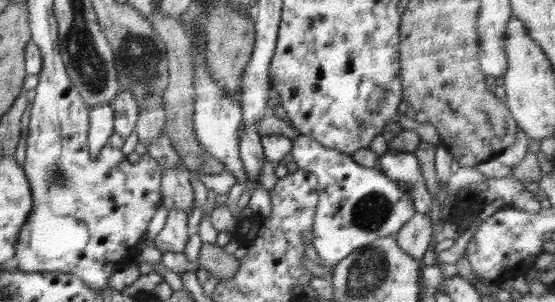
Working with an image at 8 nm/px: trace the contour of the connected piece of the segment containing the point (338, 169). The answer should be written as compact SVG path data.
M302 134L294 138L291 153L299 169L310 171L318 177L320 191L312 245L322 259L322 266L332 268L354 250L396 234L417 213L413 196L407 192L404 183L392 180L374 167L358 164L351 155L328 148Z

